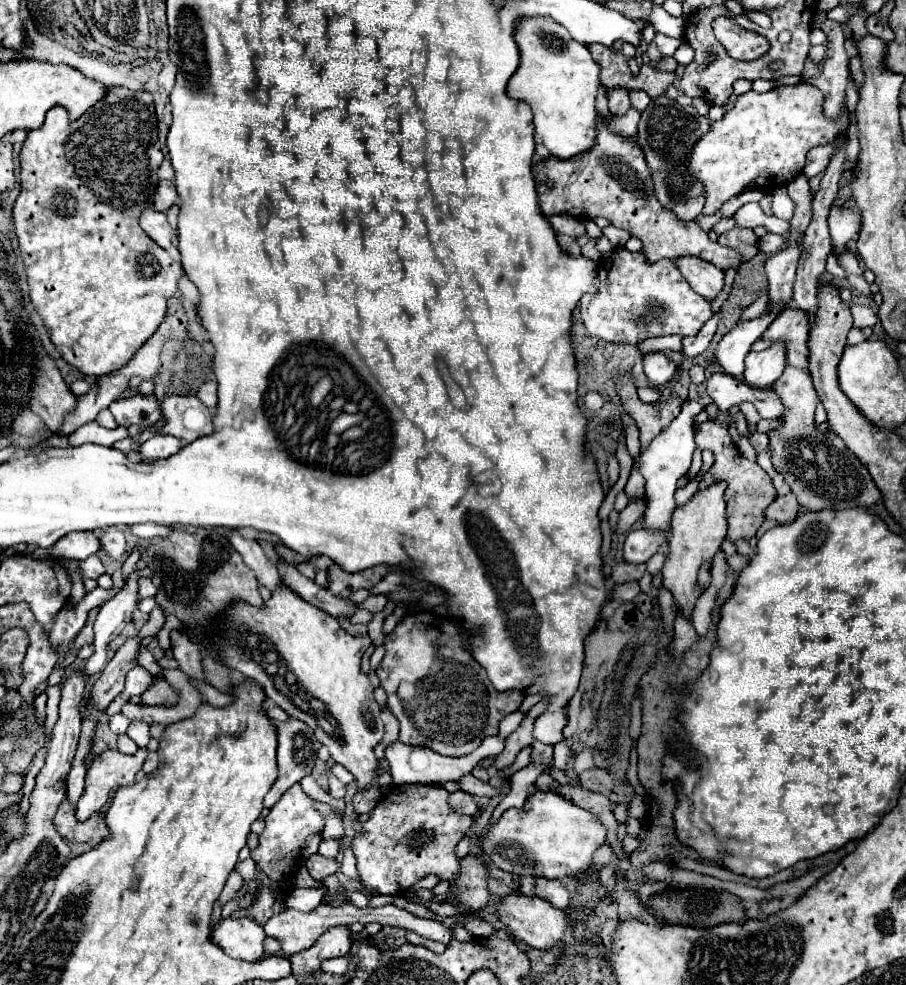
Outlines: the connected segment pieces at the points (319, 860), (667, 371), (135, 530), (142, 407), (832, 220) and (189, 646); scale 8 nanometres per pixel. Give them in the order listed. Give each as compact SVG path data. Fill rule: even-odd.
M311 855L305 865L313 879L323 879L339 871L339 861L337 859L325 859L321 855Z
M663 353L643 355L643 363L645 363L645 375L647 375L651 387L655 387L655 389L665 387L669 381L673 381L673 377L677 373L677 365L671 359L667 359Z
M141 523L137 527L131 527L131 533L137 535L137 537L145 537L145 539L151 539L151 537L165 537L165 535L171 535L173 529L169 527L157 527L153 523Z
M137 395L137 397L129 397L129 399L117 399L109 405L109 411L113 413L115 421L119 425L141 425L141 427L149 427L151 423L155 423L161 417L161 409L159 403L153 395L145 397L145 395Z
M831 207L829 213L829 233L833 253L841 255L849 251L855 237L861 231L861 213L849 207Z
M171 631L171 649L173 655L181 667L183 673L197 681L205 681L205 671L203 671L203 653L197 643L193 643L189 637L181 635L179 631Z

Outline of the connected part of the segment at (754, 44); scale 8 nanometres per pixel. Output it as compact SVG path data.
M717 17L713 21L713 31L715 31L715 37L719 39L719 43L727 49L727 53L733 59L753 61L769 51L769 43L765 37L739 27L737 23L733 23L727 17Z

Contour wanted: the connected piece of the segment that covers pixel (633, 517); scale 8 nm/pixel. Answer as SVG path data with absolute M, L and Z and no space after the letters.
M645 499L631 501L621 513L619 513L619 523L617 523L617 533L625 533L631 529L631 525L643 515L645 511Z

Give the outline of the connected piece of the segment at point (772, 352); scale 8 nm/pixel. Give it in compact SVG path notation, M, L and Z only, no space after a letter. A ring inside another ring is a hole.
M773 343L769 349L755 353L749 351L745 357L745 373L743 379L747 385L763 389L771 387L785 369L785 349L781 343Z

